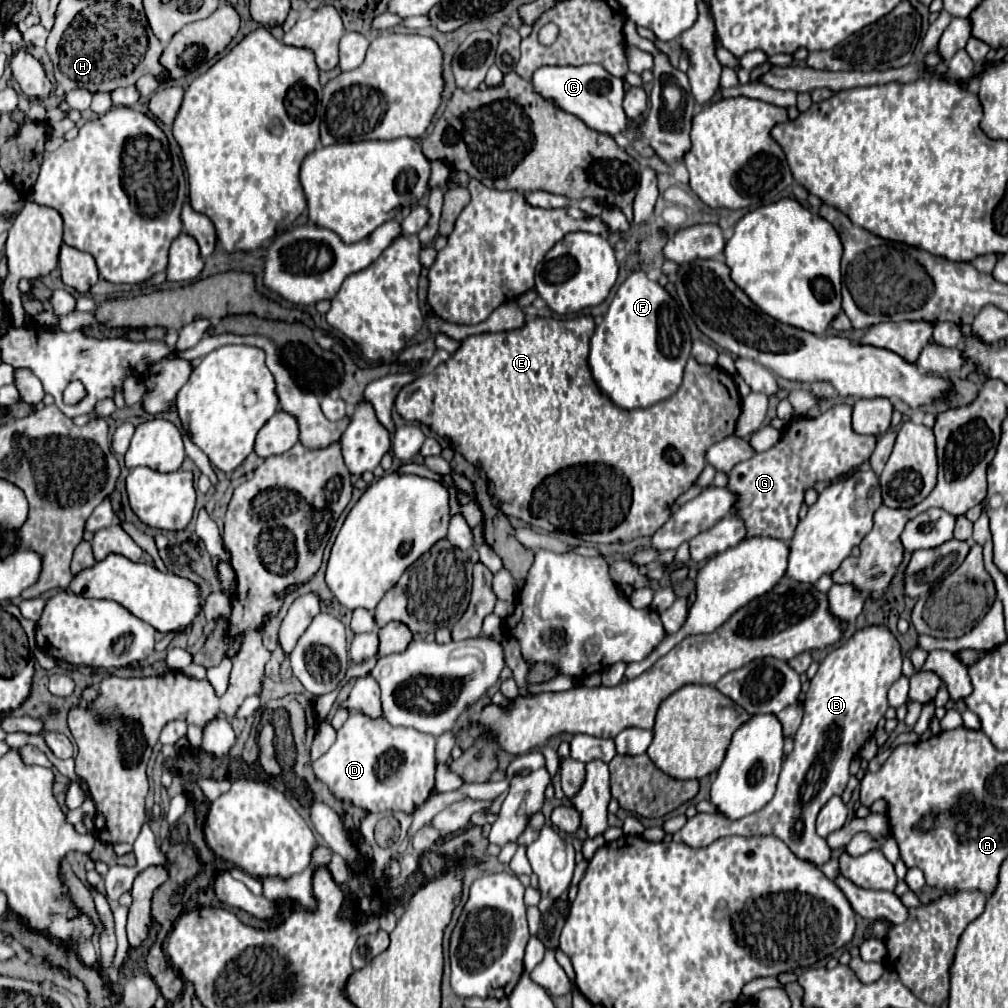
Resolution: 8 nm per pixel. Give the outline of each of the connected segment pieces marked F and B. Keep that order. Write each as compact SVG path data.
M643 271L631 273L617 289L603 323L591 337L589 367L599 389L619 407L651 407L671 397L691 355L691 335L681 307Z
M867 625L855 631L819 663L811 679L811 687L803 699L803 723L795 733L793 751L783 761L773 799L763 809L739 821L727 821L723 813L697 813L673 835L673 841L689 847L707 847L727 835L773 835L799 859L813 861L815 865L827 863L831 849L825 839L815 833L815 817L833 795L843 793L849 781L851 757L855 757L863 743L875 733L877 721L889 709L887 691L901 677L901 659L901 645L885 625Z

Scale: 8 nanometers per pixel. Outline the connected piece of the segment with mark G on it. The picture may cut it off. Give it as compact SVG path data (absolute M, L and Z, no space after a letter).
M833 405L819 417L793 417L781 439L767 451L741 461L727 473L727 489L737 495L735 509L747 525L749 537L773 537L791 541L799 523L799 509L807 489L817 481L837 481L859 469L877 445L875 435L859 435L851 427L851 405Z

